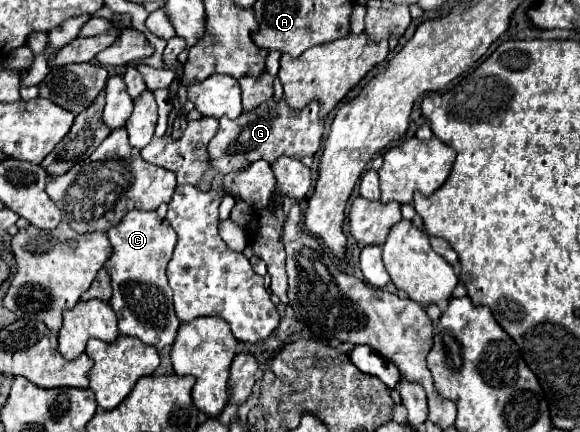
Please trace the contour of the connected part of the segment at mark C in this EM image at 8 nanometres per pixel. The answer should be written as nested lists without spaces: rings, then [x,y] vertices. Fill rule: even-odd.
[[[132,210],[120,224],[112,226],[106,236],[112,244],[112,254],[104,264],[112,284],[112,298],[108,304],[118,316],[118,330],[162,350],[174,342],[180,326],[172,312],[172,290],[166,280],[166,264],[176,246],[176,234],[156,212]]]

